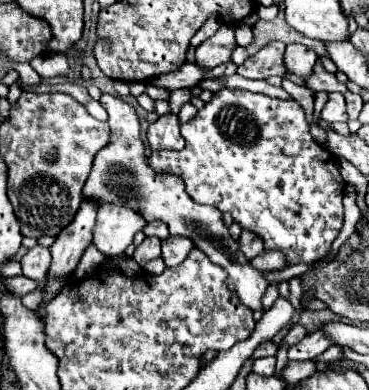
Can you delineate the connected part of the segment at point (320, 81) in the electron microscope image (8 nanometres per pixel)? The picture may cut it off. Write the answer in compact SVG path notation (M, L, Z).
M317 59L315 67L313 67L313 73L311 73L311 77L307 77L305 85L307 85L311 91L315 91L315 93L319 93L319 91L325 91L325 93L333 93L333 91L345 93L345 91L347 91L347 87L345 87L343 83L339 83L333 73L327 73L327 71L323 69L321 59Z

